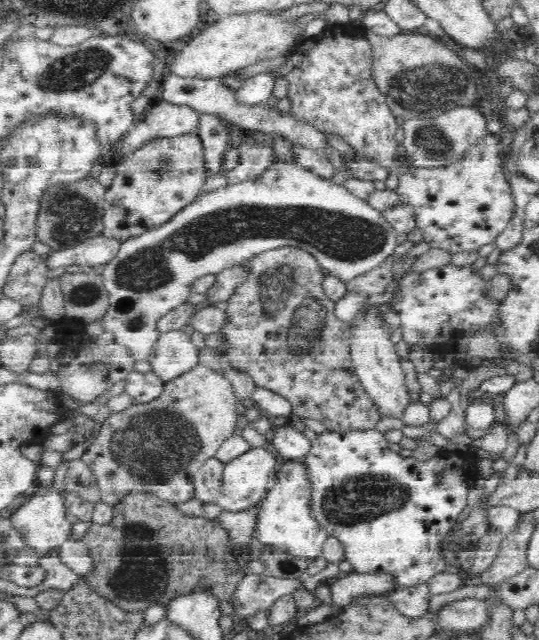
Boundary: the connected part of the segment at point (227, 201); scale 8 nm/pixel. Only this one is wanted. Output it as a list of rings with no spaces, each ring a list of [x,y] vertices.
[[[277,160],[257,179],[238,184],[229,184],[223,189],[218,189],[217,191],[213,190],[205,192],[195,203],[187,205],[182,212],[177,213],[175,219],[173,219],[171,223],[163,225],[161,229],[146,231],[143,235],[131,238],[125,243],[122,243],[117,255],[115,255],[115,257],[105,265],[104,272],[102,273],[105,280],[105,289],[110,293],[110,308],[102,317],[101,325],[103,326],[104,332],[111,334],[114,342],[119,344],[119,346],[125,347],[125,349],[129,350],[131,356],[133,356],[135,360],[147,360],[147,357],[152,353],[155,342],[160,336],[159,332],[155,330],[155,323],[159,321],[160,317],[167,315],[167,313],[172,309],[178,308],[181,304],[186,303],[187,298],[190,296],[189,289],[191,289],[191,283],[200,277],[206,276],[207,274],[218,274],[226,269],[241,266],[245,261],[250,260],[252,257],[258,256],[260,253],[266,251],[271,251],[272,249],[291,247],[305,250],[319,262],[321,268],[324,267],[331,275],[335,276],[337,280],[345,283],[346,281],[355,279],[355,277],[359,277],[359,275],[365,275],[365,273],[373,271],[373,269],[379,267],[382,263],[385,263],[389,257],[394,257],[395,247],[397,247],[397,237],[399,237],[399,234],[395,229],[393,229],[389,222],[387,222],[383,213],[371,207],[371,205],[369,205],[368,202],[365,202],[365,200],[351,194],[347,188],[333,185],[331,180],[323,179],[317,174],[301,168],[301,166],[297,164],[283,163],[282,161]]]

